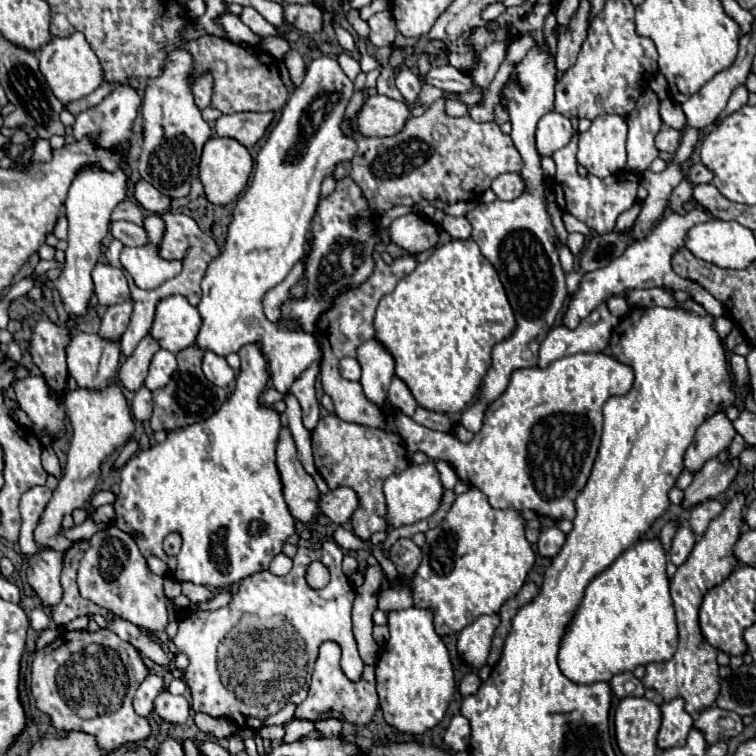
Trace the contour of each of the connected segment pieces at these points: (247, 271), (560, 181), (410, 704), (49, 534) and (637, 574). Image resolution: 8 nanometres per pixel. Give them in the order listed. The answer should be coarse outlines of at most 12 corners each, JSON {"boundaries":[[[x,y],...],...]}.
{"boundaries":[[[309,63],[201,281],[195,345],[259,341],[287,393],[321,349],[261,299],[305,255],[323,177],[355,155],[353,81]],[[577,137],[551,157],[561,211],[609,233],[637,201],[639,175],[577,173]],[[433,609],[389,611],[375,665],[385,721],[419,735],[455,693]],[[119,383],[65,397],[67,467],[35,543],[67,551],[63,515],[93,495],[101,461],[133,435]],[[659,537],[589,587],[559,667],[609,681],[675,655]]]}

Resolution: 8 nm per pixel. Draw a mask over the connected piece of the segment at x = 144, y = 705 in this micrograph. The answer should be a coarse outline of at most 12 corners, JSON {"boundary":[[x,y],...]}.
{"boundary":[[149,675],[137,689],[135,711],[147,717],[163,679]]}

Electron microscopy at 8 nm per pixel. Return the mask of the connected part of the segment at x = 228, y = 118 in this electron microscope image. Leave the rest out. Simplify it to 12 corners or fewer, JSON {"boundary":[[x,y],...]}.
{"boundary":[[233,113],[215,121],[219,137],[255,145],[273,113]]}

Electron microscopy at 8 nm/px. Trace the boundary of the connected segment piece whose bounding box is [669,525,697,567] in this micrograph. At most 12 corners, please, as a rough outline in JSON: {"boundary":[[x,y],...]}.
{"boundary":[[687,525],[679,527],[669,559],[679,567],[697,537]]}

